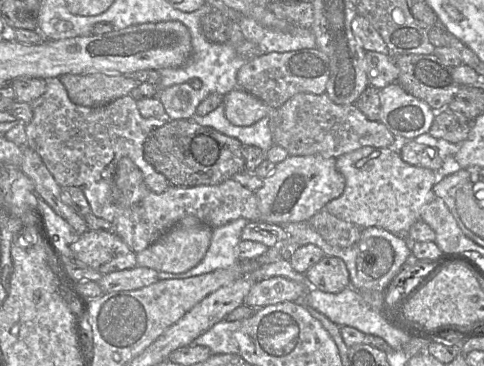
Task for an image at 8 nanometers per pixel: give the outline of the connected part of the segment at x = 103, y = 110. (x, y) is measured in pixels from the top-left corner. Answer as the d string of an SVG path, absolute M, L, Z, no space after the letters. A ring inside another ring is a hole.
M58 77L46 79L45 92L30 103L33 118L26 125L27 145L36 151L56 182L81 188L92 213L112 223L117 216L119 190L114 184L116 166L123 157L130 158L141 170L148 188L160 194L170 183L144 159L144 142L151 131L168 120L144 118L134 98L120 97L98 107L73 103Z

